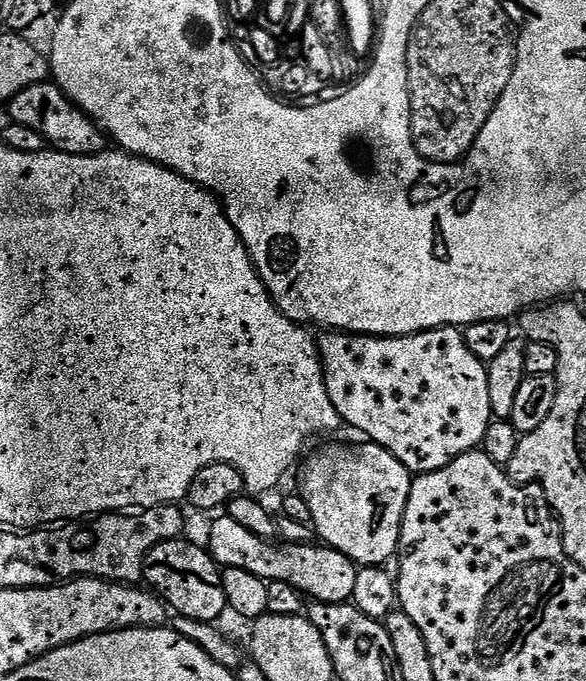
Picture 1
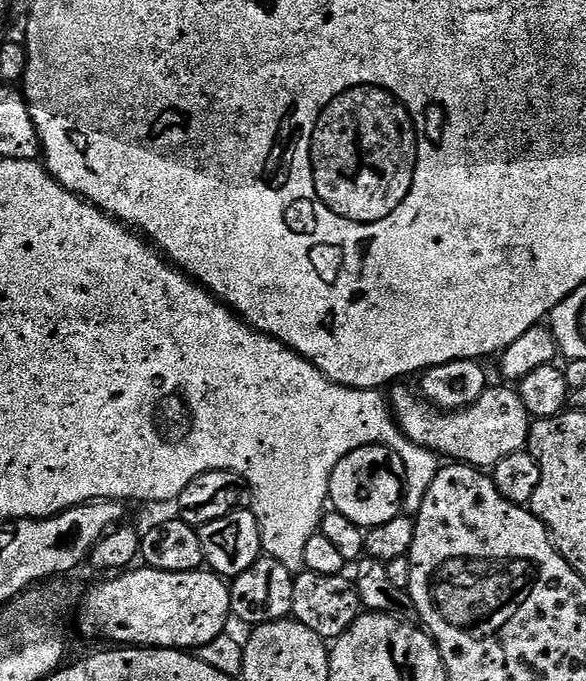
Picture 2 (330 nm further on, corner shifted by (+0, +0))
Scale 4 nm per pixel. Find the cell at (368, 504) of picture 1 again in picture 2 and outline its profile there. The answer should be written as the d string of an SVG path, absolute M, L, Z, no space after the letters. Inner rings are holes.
M382 444L362 446L346 454L346 458L342 458L338 466L334 466L328 487L331 507L346 514L346 518L350 518L350 522L354 522L359 528L367 530L382 526L382 522L390 522L390 518L401 515L404 479L404 463L396 452L391 452Z

